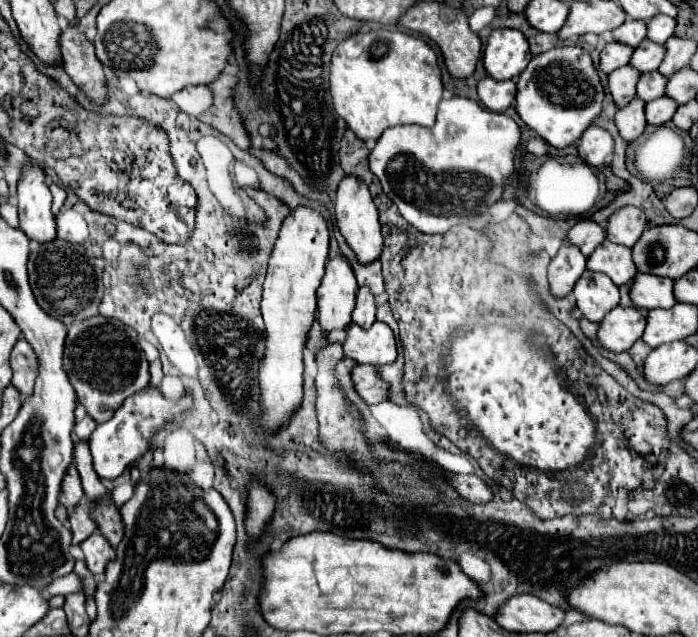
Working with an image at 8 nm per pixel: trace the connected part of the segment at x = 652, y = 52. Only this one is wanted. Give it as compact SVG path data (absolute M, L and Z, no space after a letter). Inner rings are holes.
M650 39L642 41L642 45L638 45L632 53L632 59L630 59L630 65L640 71L640 73L648 73L648 71L656 71L658 65L662 63L662 57L664 57L666 49L664 45L656 45L652 43Z

